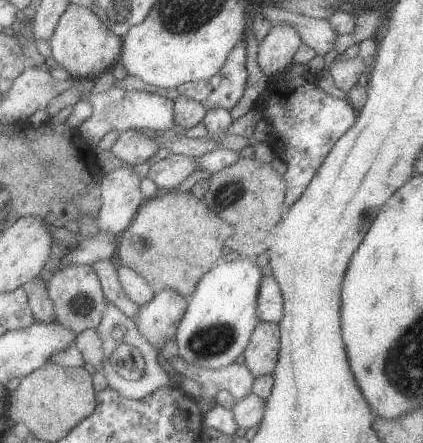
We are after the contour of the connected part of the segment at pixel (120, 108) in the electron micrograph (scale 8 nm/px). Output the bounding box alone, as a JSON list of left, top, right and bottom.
[79,87,174,149]

